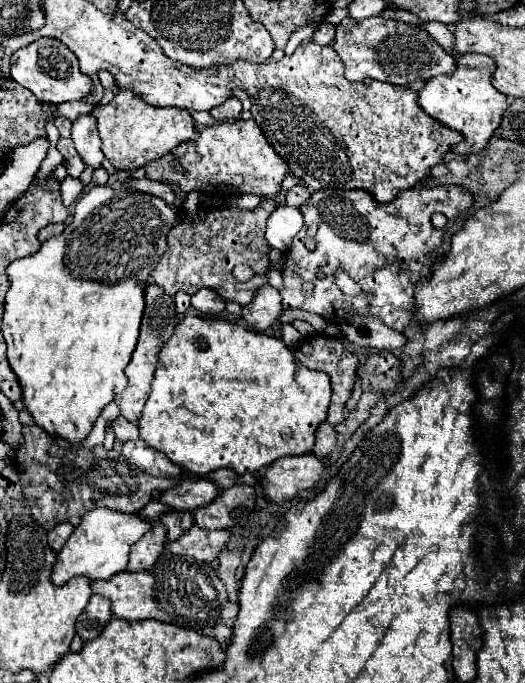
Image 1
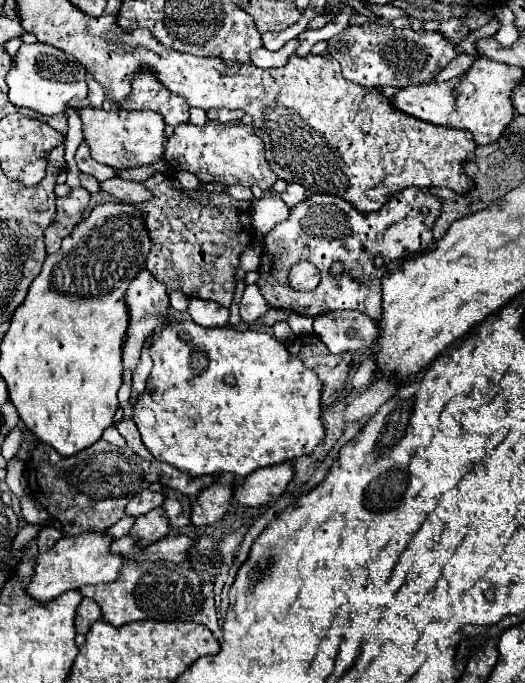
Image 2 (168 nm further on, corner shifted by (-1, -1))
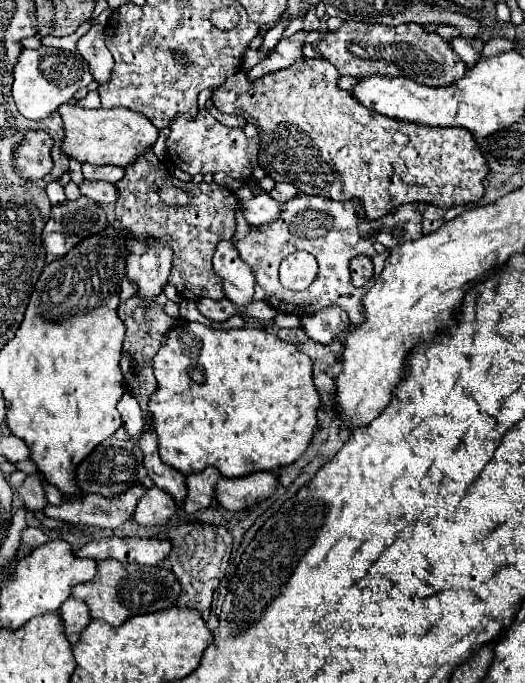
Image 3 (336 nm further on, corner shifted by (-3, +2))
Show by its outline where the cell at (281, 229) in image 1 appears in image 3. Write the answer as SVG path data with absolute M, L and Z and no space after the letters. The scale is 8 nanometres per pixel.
M259 193L251 201L241 203L241 211L249 225L263 225L279 217L281 205L275 199L271 199L267 193Z

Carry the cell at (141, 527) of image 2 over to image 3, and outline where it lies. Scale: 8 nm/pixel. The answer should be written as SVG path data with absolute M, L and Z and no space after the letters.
M151 487L139 499L133 519L143 527L165 525L169 521L169 517L175 513L175 509L177 509L177 505L167 491Z

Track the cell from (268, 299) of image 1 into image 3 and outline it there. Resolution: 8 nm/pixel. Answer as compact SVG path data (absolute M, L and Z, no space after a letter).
M221 241L215 249L213 255L213 269L215 273L221 277L223 281L223 293L229 301L233 301L235 305L247 305L253 301L253 289L255 289L255 277L251 275L251 267L247 263L241 261L235 245L231 241Z

